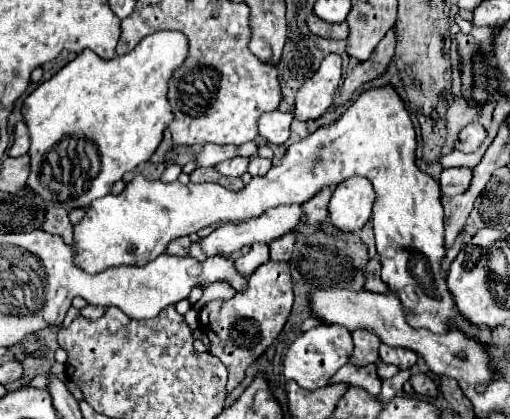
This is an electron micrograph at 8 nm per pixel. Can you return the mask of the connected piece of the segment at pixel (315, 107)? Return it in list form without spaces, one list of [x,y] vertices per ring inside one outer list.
[[[327,56],[319,70],[309,78],[295,98],[295,120],[317,120],[333,104],[333,96],[341,84],[341,56]]]

